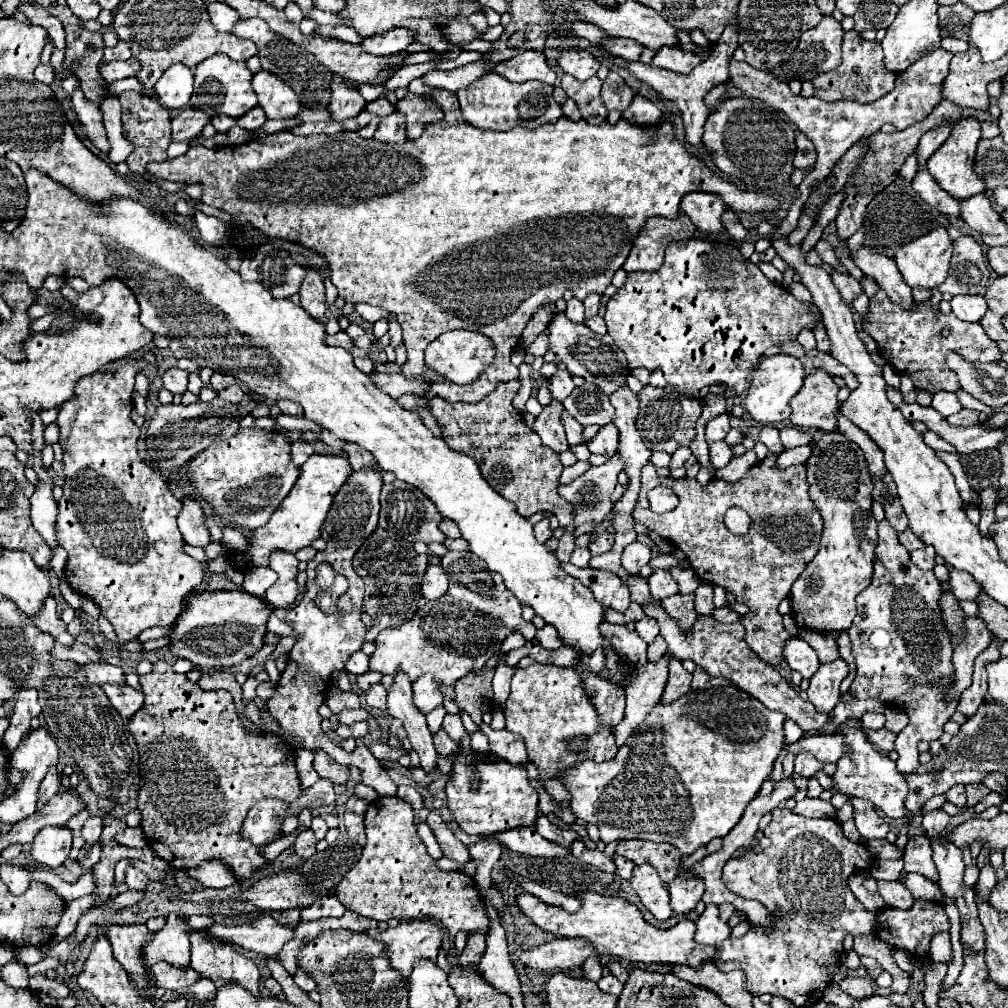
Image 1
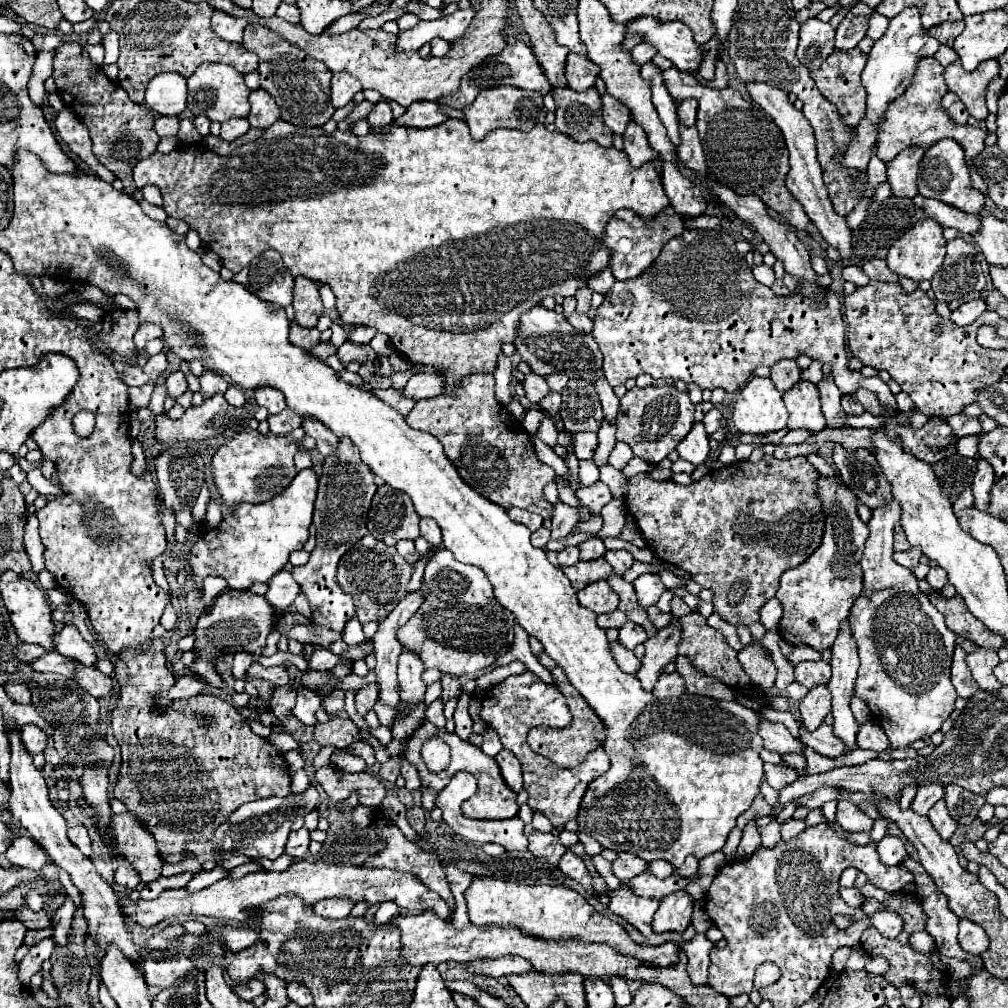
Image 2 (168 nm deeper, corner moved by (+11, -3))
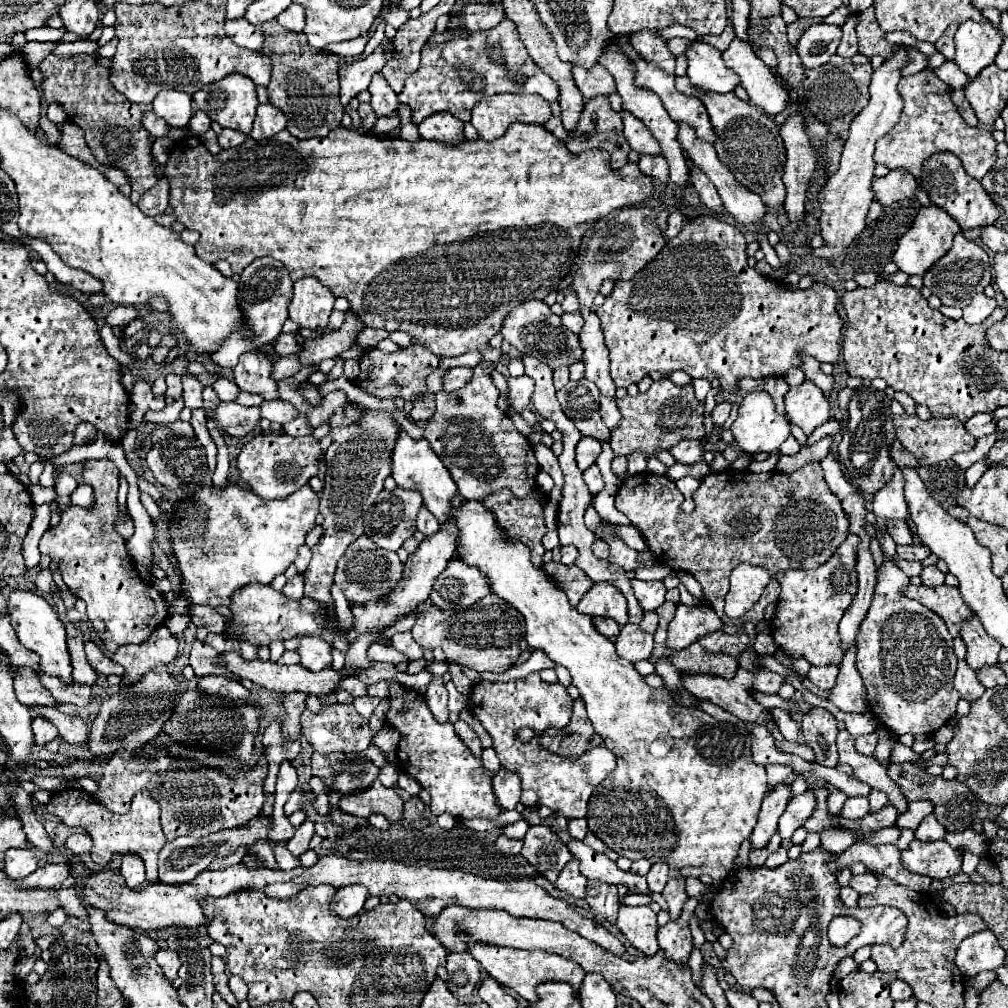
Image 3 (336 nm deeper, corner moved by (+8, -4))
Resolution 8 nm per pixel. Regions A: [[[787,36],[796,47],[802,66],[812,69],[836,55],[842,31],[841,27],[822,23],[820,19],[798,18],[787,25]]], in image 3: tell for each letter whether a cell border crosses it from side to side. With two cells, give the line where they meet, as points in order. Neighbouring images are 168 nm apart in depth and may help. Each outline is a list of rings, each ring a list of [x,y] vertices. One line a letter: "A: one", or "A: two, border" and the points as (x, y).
A: two, border (820, 22), (813, 23), (800, 36), (796, 47)

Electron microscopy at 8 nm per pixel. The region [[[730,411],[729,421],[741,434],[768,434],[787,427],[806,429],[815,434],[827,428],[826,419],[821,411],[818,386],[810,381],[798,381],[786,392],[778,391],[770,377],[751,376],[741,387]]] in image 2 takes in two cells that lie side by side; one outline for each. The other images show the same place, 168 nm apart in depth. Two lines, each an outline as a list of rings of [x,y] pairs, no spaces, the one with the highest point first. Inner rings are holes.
[[[751,376],[741,387],[729,421],[741,434],[768,434],[787,427],[788,411],[783,392],[770,377]]]
[[[798,381],[786,392],[783,400],[788,411],[787,428],[806,429],[815,434],[827,428],[821,411],[818,386],[810,381]]]

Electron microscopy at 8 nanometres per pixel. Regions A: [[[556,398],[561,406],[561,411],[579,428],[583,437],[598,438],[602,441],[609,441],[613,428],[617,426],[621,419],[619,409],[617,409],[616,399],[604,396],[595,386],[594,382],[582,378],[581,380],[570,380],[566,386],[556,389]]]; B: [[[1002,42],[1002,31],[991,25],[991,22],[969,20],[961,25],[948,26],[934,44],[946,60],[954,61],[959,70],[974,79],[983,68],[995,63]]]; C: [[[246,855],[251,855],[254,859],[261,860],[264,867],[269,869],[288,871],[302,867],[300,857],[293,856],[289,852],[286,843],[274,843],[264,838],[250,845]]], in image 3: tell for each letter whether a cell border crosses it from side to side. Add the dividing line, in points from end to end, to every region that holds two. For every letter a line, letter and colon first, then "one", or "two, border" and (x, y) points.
A: two, border (602, 395), (598, 400), (599, 412), (603, 423), (610, 431)
B: two, border (958, 25), (953, 37), (954, 60)
C: two, border (270, 841), (274, 855), (279, 868)

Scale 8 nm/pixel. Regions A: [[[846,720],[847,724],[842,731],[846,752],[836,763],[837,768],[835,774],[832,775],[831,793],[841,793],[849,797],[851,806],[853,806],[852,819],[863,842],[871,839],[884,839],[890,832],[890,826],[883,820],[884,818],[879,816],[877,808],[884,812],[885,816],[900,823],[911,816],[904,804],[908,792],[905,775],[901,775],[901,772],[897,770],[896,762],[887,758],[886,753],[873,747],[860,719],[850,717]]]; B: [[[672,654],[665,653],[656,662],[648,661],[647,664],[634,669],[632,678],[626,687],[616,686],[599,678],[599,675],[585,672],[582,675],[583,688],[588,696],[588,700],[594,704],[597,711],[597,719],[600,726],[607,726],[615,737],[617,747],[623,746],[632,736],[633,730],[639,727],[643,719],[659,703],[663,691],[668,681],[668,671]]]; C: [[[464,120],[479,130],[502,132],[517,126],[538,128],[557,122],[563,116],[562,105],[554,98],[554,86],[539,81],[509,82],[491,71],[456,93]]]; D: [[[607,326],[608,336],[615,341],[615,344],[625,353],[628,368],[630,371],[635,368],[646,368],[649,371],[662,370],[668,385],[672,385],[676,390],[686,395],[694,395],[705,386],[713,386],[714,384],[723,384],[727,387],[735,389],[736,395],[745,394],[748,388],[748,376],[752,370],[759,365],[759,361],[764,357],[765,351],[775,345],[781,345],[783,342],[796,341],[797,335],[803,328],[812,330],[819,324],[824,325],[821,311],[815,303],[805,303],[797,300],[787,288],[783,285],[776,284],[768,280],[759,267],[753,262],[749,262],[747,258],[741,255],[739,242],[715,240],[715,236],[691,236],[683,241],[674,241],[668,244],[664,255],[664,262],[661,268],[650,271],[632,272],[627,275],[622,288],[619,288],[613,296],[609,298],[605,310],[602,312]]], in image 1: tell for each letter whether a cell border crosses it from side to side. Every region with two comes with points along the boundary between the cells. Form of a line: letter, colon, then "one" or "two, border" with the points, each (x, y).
A: two, border (850, 799), (854, 796), (862, 797), (867, 799), (876, 808)
B: two, border (624, 687), (624, 715), (611, 730)
C: one
D: one

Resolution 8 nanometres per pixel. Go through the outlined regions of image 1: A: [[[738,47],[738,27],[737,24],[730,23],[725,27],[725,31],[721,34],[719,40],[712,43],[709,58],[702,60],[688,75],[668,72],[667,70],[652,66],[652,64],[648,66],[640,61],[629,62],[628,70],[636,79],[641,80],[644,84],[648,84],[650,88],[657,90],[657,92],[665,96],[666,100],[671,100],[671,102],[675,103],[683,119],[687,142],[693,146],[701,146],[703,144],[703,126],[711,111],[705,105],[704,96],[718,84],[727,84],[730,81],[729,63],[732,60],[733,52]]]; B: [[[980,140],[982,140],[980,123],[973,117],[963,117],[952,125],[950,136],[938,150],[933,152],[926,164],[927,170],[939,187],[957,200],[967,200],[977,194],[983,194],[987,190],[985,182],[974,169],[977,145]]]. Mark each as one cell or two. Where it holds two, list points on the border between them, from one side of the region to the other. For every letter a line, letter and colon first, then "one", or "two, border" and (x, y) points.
A: one
B: one

